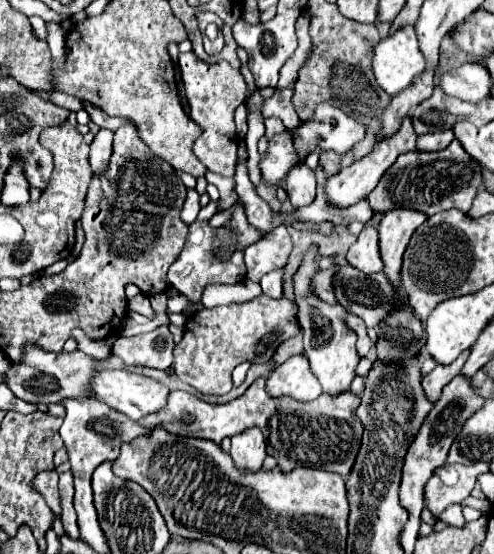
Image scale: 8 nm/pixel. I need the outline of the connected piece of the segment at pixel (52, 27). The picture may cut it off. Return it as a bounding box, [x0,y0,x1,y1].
[47,23,65,68]

